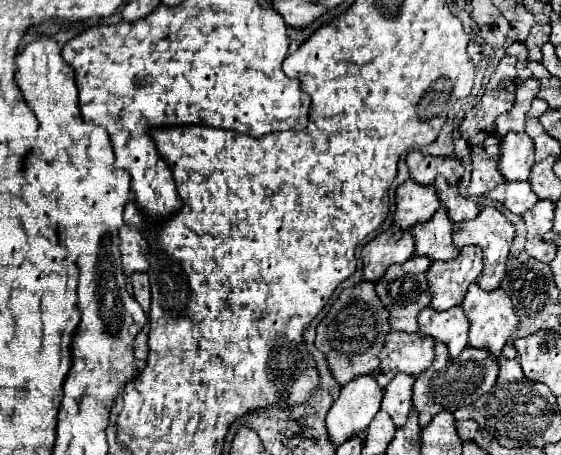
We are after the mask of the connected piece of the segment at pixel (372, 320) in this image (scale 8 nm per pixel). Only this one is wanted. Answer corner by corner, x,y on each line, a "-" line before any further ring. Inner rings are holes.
363,281
363,285
345,289
339,299
331,305
329,313
321,319
317,325
317,339
315,347
325,353
327,365
331,369
331,375
339,381
339,385
347,385
347,381
369,375
379,365
379,351
385,343
389,329
387,323
389,313
381,305
379,297
375,295
375,287
369,281

